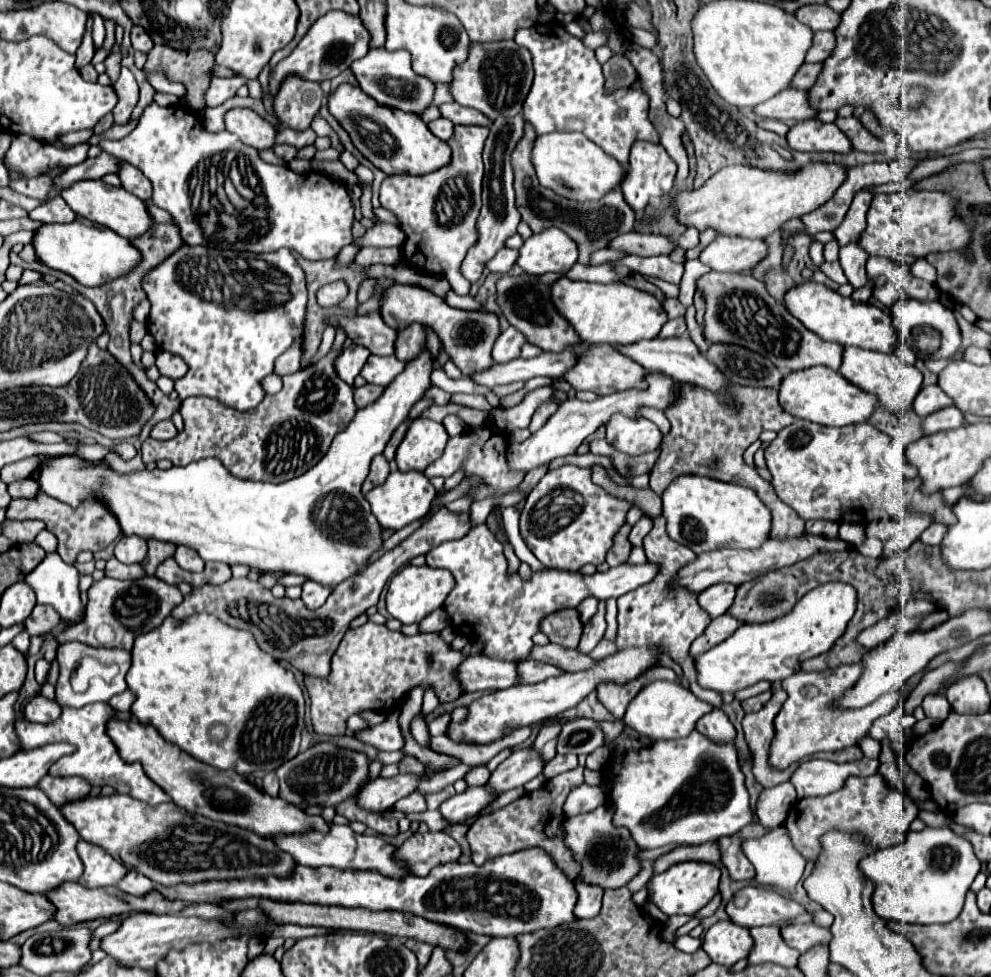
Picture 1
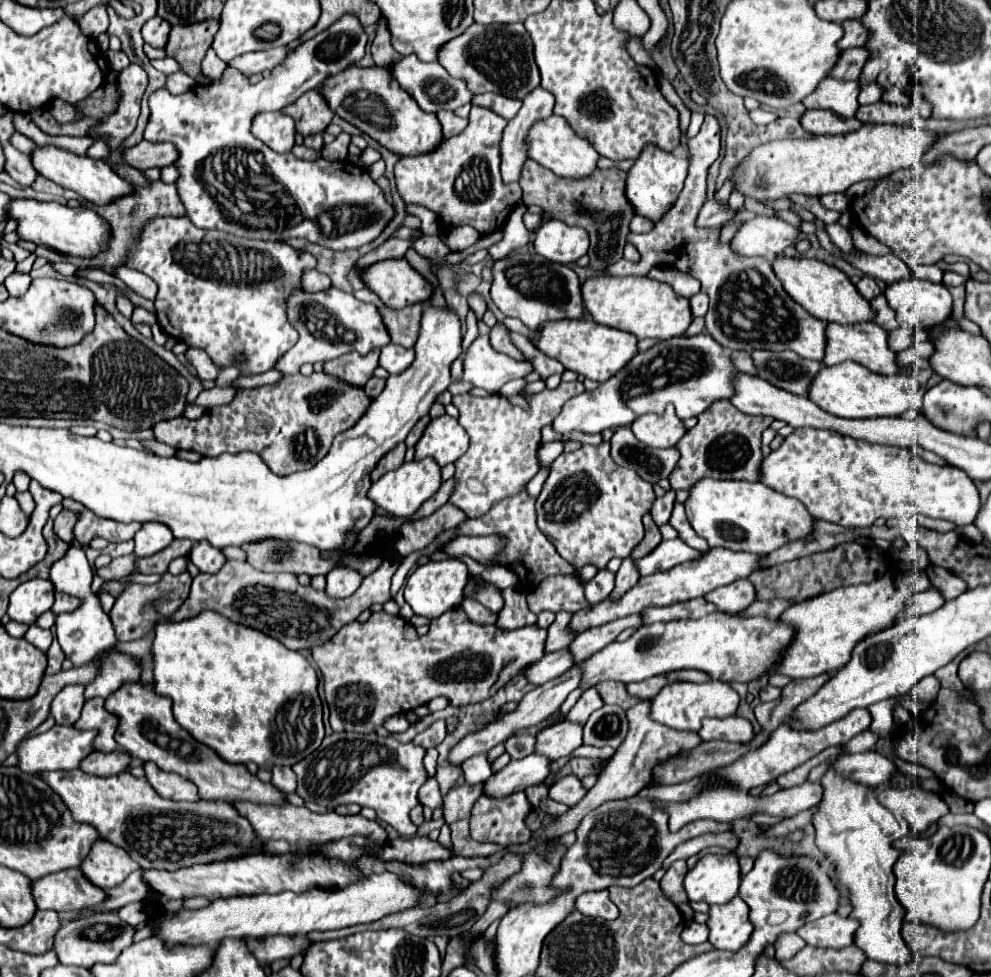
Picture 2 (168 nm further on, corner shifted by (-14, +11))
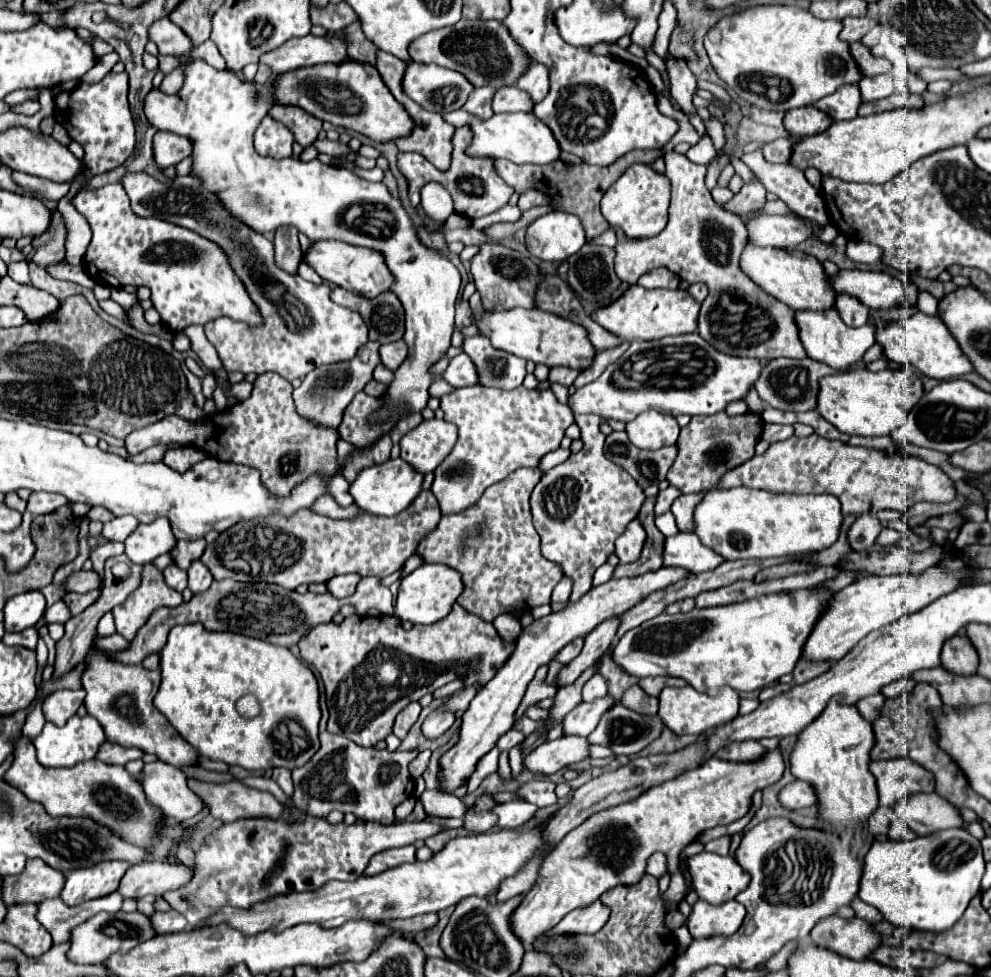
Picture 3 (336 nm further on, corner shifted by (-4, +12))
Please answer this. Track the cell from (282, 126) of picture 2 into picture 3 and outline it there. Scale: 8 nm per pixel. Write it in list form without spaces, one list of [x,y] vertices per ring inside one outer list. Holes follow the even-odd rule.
[[[265,116],[255,130],[255,150],[261,156],[287,158],[291,156],[291,144],[293,144],[293,134],[289,132],[289,128],[281,126],[281,122],[269,116]]]

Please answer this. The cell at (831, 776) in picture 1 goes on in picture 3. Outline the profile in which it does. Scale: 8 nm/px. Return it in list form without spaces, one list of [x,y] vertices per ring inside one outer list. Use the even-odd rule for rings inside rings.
[[[911,758],[869,762],[869,770],[877,780],[879,806],[891,806],[915,792],[935,792],[933,774]]]

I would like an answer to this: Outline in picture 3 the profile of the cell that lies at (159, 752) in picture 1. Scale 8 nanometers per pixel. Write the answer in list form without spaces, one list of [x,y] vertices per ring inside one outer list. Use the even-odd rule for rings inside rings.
[[[101,652],[93,658],[87,660],[87,670],[83,674],[83,690],[87,692],[85,696],[85,708],[87,712],[97,718],[105,730],[105,736],[109,742],[125,746],[125,748],[139,748],[147,754],[155,754],[161,762],[167,762],[175,768],[183,768],[183,766],[199,766],[199,754],[197,750],[193,750],[193,746],[189,746],[189,742],[185,742],[185,738],[181,738],[181,734],[177,734],[177,730],[173,730],[173,726],[169,724],[169,720],[153,706],[153,696],[161,684],[161,676],[159,670],[145,670],[143,666],[127,666],[127,664],[119,664],[109,660],[107,656],[103,656]]]

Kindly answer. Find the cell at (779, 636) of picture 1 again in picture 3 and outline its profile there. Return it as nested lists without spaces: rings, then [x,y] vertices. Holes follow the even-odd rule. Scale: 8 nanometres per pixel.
[[[939,566],[927,568],[923,574],[893,574],[893,576],[865,576],[845,586],[827,602],[827,610],[823,610],[819,622],[813,626],[801,658],[807,662],[837,662],[843,658],[859,640],[863,640],[869,632],[879,630],[911,612],[921,610],[935,598],[949,594],[959,586],[963,578],[967,578],[971,570],[959,570],[953,574],[943,572]]]

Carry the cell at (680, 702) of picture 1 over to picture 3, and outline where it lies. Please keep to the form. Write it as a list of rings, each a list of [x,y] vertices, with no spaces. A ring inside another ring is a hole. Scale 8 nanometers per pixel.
[[[693,686],[685,688],[665,688],[659,694],[659,718],[665,722],[665,726],[675,734],[703,734],[713,730],[715,726],[729,722],[737,716],[739,710],[739,694],[731,688],[723,686],[717,696],[709,696],[703,692],[697,692]]]

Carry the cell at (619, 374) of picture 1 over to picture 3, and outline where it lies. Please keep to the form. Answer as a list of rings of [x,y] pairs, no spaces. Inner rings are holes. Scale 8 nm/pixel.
[[[517,308],[517,310],[505,310],[505,312],[487,312],[477,322],[477,326],[481,334],[487,336],[495,348],[525,360],[533,360],[535,364],[545,364],[549,368],[567,366],[583,372],[593,366],[593,360],[597,354],[583,326],[577,326],[575,322],[557,318],[557,314],[549,314],[543,310]]]

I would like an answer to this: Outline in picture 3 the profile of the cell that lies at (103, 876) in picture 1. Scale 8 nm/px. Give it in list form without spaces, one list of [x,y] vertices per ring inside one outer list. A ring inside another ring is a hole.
[[[113,860],[99,862],[99,866],[89,866],[85,870],[67,870],[61,900],[75,906],[85,900],[107,896],[119,888],[119,880],[127,872],[127,868],[129,862]]]

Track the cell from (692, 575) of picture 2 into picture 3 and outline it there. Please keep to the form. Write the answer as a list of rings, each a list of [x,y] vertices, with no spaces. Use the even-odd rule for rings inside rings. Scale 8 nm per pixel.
[[[659,568],[655,572],[647,572],[643,576],[633,576],[633,578],[611,578],[609,582],[601,586],[593,586],[579,602],[569,604],[565,610],[557,614],[549,614],[541,620],[535,620],[527,628],[523,628],[523,638],[519,636],[517,646],[509,662],[493,676],[491,682],[487,682],[477,696],[471,700],[467,712],[463,714],[461,730],[459,730],[459,740],[457,744],[441,758],[441,774],[439,774],[439,788],[445,792],[453,792],[459,788],[475,770],[475,764],[495,746],[499,736],[503,736],[507,730],[513,728],[515,724],[515,710],[519,708],[523,694],[529,686],[529,682],[535,678],[535,672],[539,666],[549,664],[553,656],[571,640],[583,638],[597,626],[597,622],[605,622],[605,618],[613,618],[617,614],[623,614],[631,610],[641,598],[647,598],[649,594],[663,590],[671,584],[675,584],[681,578],[687,578],[689,570],[681,568]]]

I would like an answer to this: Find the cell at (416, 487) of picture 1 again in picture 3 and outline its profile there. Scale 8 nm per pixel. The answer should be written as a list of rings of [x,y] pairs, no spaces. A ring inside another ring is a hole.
[[[389,458],[385,464],[365,468],[351,484],[349,494],[355,498],[357,506],[369,514],[397,516],[413,502],[413,498],[417,498],[417,494],[421,492],[421,486],[423,486],[423,474],[417,474],[417,470],[413,470],[401,458]]]

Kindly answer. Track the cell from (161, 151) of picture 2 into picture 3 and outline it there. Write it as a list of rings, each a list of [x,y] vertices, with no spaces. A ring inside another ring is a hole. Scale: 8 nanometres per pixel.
[[[157,132],[153,136],[153,160],[163,170],[175,166],[191,154],[191,142],[173,132]]]

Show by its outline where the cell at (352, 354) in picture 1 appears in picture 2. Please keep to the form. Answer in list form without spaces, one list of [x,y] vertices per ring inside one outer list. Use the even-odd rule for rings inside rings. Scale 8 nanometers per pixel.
[[[381,349],[371,351],[369,355],[341,355],[339,359],[333,359],[331,363],[323,365],[323,371],[337,381],[343,381],[353,387],[365,387],[365,383],[373,377],[373,371],[379,365],[379,353]]]

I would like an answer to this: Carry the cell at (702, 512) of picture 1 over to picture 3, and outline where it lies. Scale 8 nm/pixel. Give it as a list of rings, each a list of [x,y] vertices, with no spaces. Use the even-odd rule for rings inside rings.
[[[731,488],[731,490],[709,490],[705,492],[703,500],[697,504],[693,512],[695,528],[693,532],[701,538],[703,546],[717,550],[725,560],[739,560],[739,558],[771,558],[771,556],[787,556],[797,552],[819,552],[829,548],[837,536],[839,526],[843,522],[841,516],[841,502],[833,494],[771,494],[765,490],[753,488]]]

